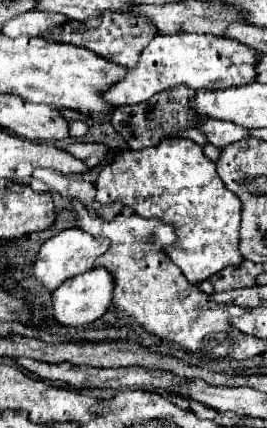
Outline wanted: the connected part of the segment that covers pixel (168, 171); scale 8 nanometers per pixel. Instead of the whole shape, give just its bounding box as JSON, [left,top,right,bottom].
[97,138,243,284]

